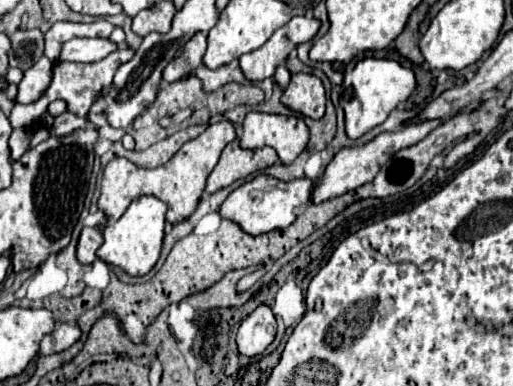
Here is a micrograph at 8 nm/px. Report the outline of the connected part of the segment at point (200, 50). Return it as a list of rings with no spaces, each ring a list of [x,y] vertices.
[[[195,33],[183,45],[181,53],[173,61],[169,61],[169,65],[163,69],[163,79],[179,81],[179,79],[187,77],[189,73],[193,73],[205,55],[205,47],[207,47],[207,33]]]

